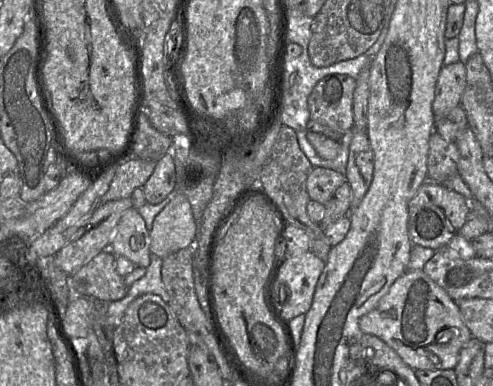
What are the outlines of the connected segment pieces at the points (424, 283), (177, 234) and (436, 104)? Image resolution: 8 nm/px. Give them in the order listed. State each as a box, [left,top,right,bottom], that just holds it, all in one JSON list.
[[358,270,473,370],[149,193,196,258],[432,62,466,118]]

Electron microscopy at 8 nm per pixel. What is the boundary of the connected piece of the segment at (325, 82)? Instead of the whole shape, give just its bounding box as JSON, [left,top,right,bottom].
[308,74,356,133]

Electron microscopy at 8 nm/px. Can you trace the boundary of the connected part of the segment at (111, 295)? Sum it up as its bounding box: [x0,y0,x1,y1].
[67,250,129,301]

